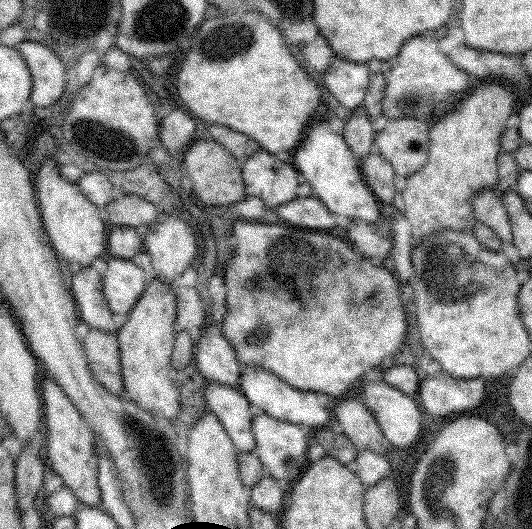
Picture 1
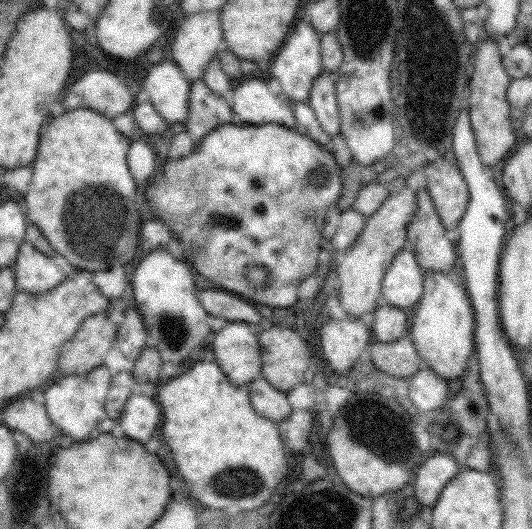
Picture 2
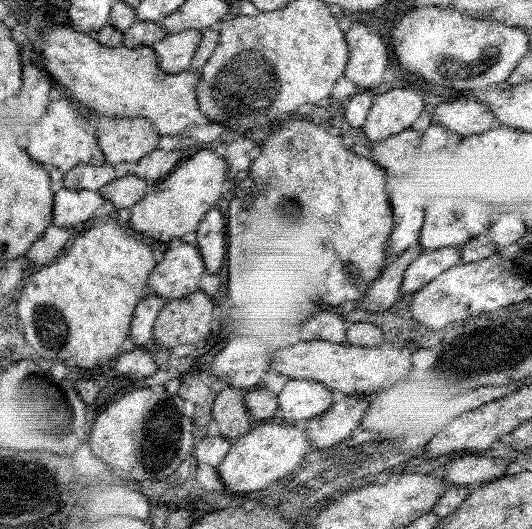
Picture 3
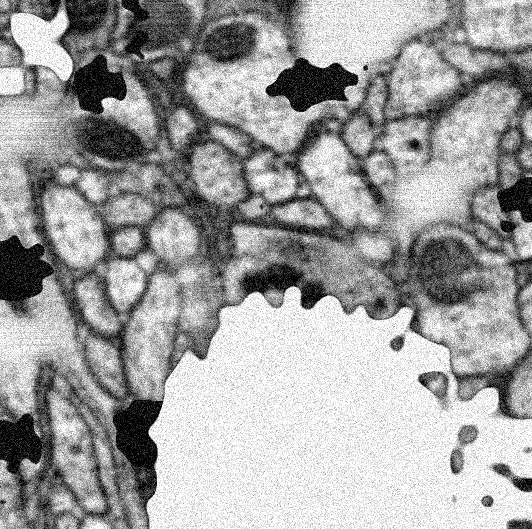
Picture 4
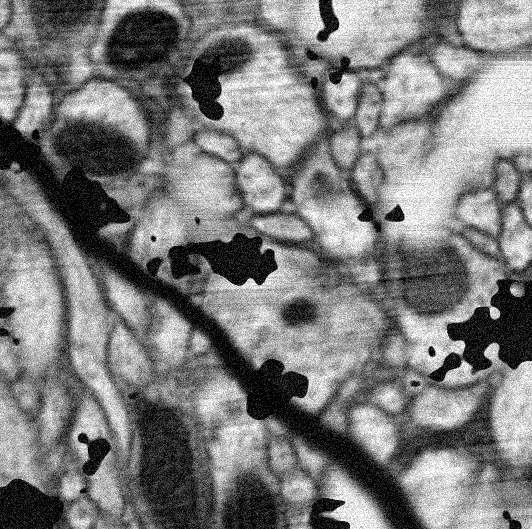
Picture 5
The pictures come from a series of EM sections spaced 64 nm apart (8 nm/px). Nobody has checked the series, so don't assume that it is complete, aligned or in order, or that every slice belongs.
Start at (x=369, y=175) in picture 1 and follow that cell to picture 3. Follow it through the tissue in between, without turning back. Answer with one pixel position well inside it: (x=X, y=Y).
(x=156, y=164)

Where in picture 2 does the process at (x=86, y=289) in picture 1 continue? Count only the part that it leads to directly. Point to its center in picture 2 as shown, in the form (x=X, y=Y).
(x=433, y=253)

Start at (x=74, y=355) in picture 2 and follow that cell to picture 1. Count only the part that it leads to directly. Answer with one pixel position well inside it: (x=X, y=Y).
(x=406, y=142)

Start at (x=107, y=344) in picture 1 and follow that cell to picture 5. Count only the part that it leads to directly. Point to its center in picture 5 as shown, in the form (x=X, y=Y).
(x=130, y=360)

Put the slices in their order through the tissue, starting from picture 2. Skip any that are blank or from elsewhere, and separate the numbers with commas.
2, 5, 3, 4, 1

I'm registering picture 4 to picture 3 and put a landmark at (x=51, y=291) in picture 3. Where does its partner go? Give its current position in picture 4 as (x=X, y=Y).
(x=269, y=48)

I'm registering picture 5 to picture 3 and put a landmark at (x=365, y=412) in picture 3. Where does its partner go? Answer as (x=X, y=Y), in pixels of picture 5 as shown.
(x=128, y=322)

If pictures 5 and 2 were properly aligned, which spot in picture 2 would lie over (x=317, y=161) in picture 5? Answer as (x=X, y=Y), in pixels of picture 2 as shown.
(x=176, y=361)

